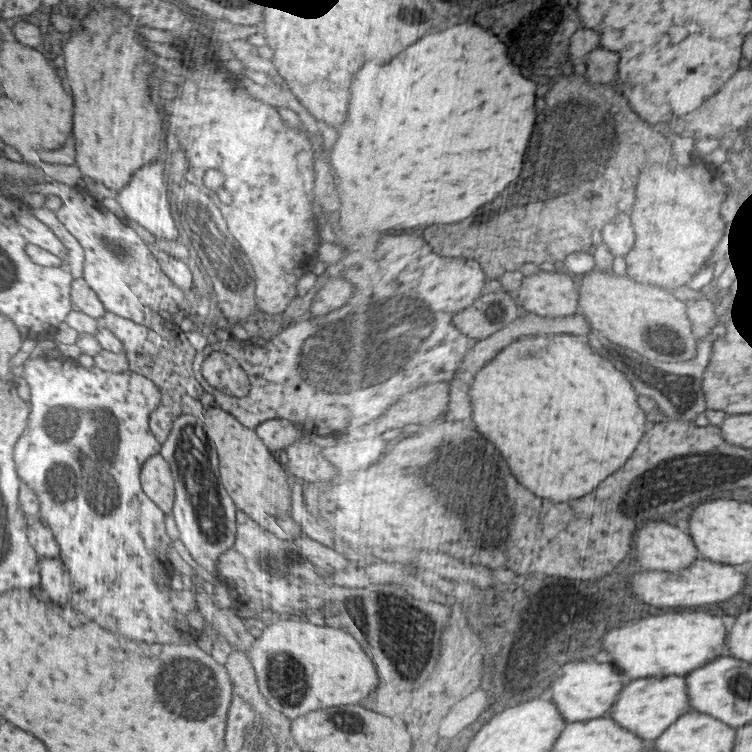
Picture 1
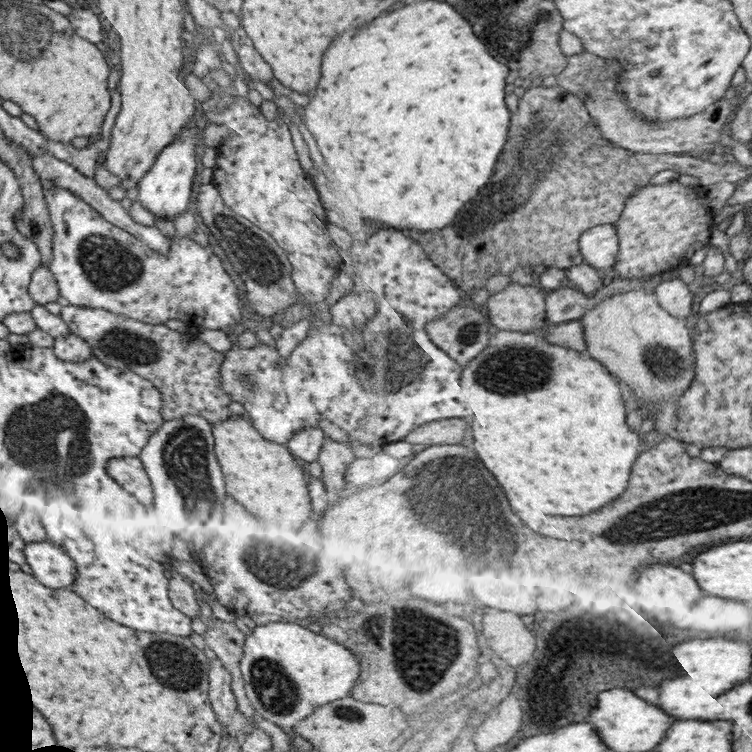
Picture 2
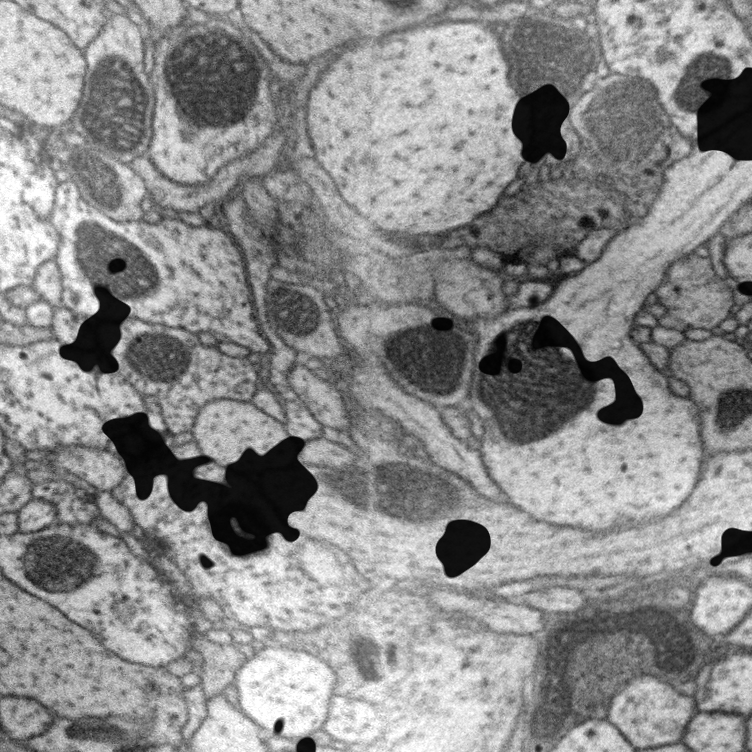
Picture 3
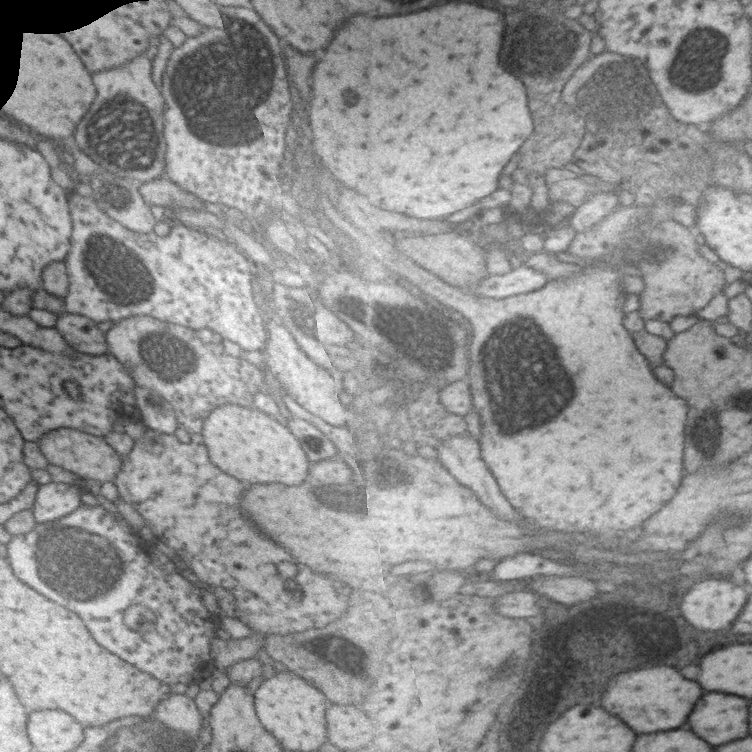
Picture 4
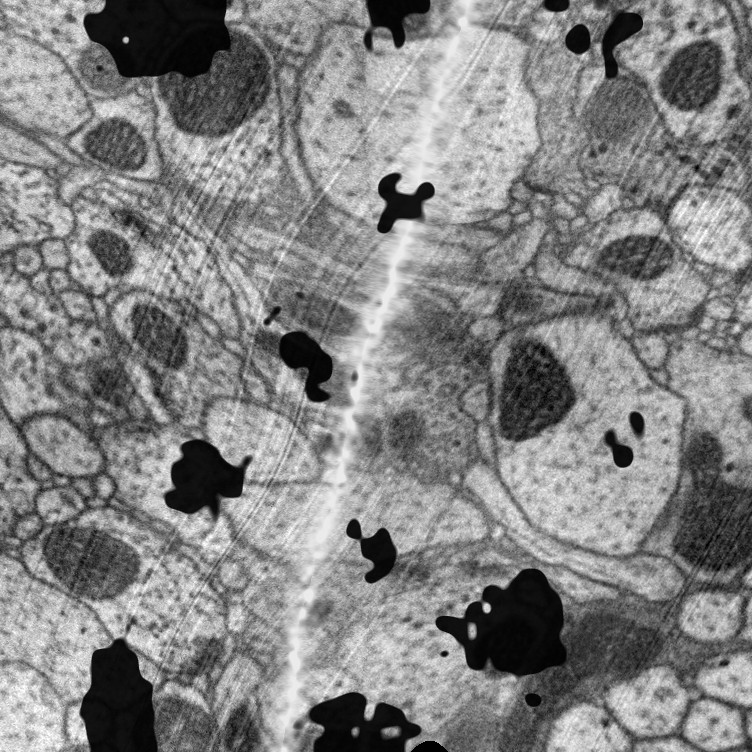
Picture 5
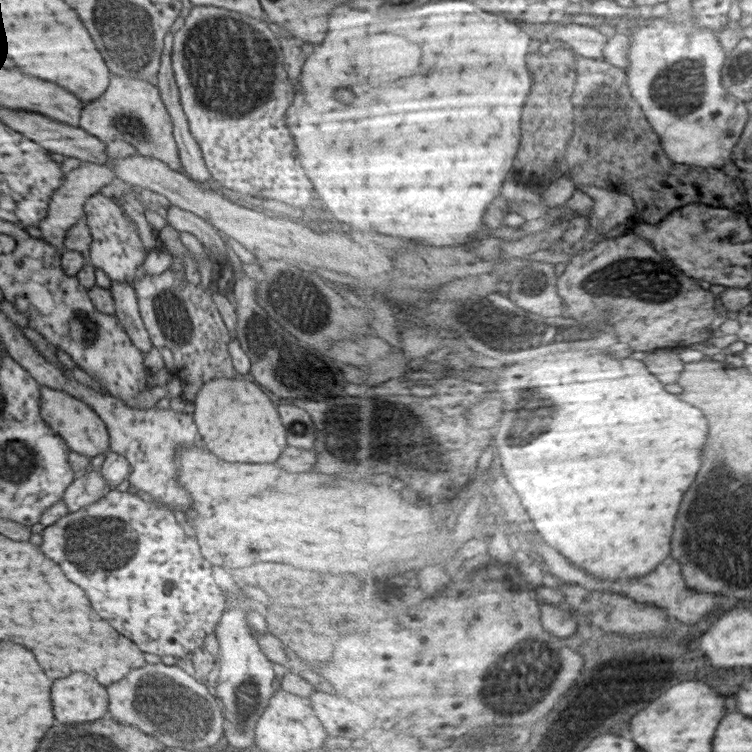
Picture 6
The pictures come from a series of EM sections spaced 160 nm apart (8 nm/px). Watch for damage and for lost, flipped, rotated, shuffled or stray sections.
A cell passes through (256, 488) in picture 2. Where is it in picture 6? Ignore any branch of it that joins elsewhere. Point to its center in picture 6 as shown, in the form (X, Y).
(234, 420)

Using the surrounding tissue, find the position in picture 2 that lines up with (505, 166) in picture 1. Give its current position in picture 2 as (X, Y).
(482, 164)

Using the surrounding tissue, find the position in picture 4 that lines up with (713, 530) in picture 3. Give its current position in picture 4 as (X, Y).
(694, 526)

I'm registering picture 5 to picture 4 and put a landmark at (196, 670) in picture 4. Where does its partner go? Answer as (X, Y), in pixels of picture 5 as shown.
(197, 660)

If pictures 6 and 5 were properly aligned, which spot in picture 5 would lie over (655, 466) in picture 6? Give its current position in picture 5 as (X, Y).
(642, 469)

